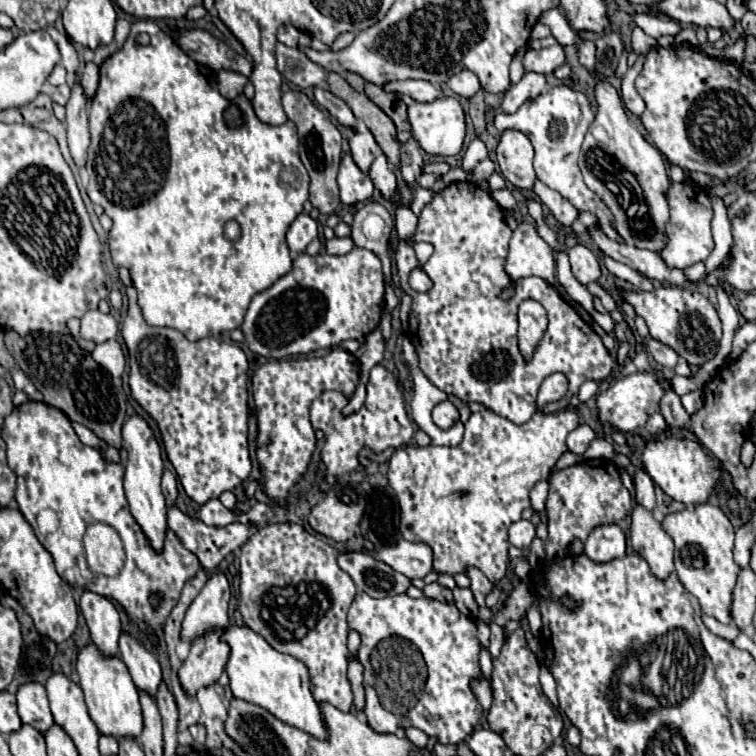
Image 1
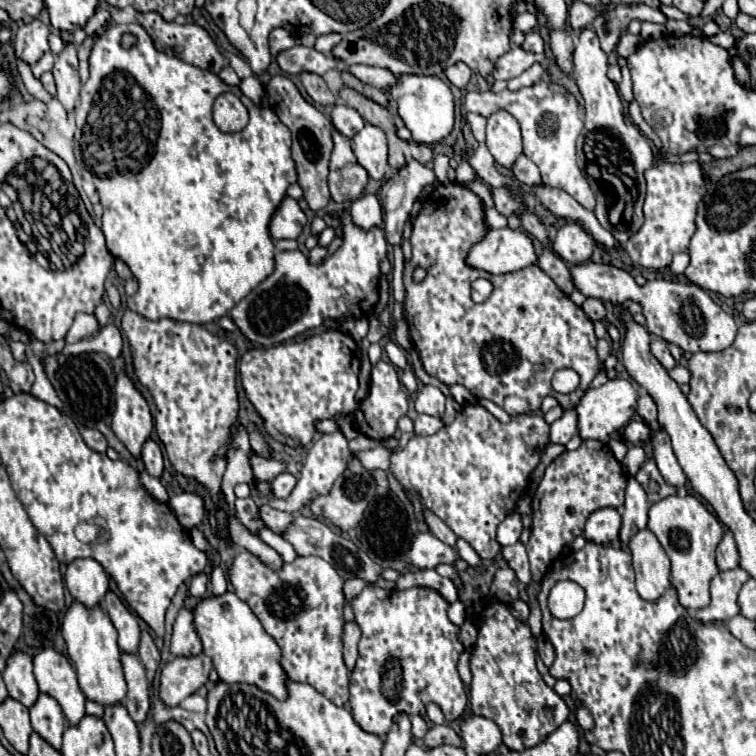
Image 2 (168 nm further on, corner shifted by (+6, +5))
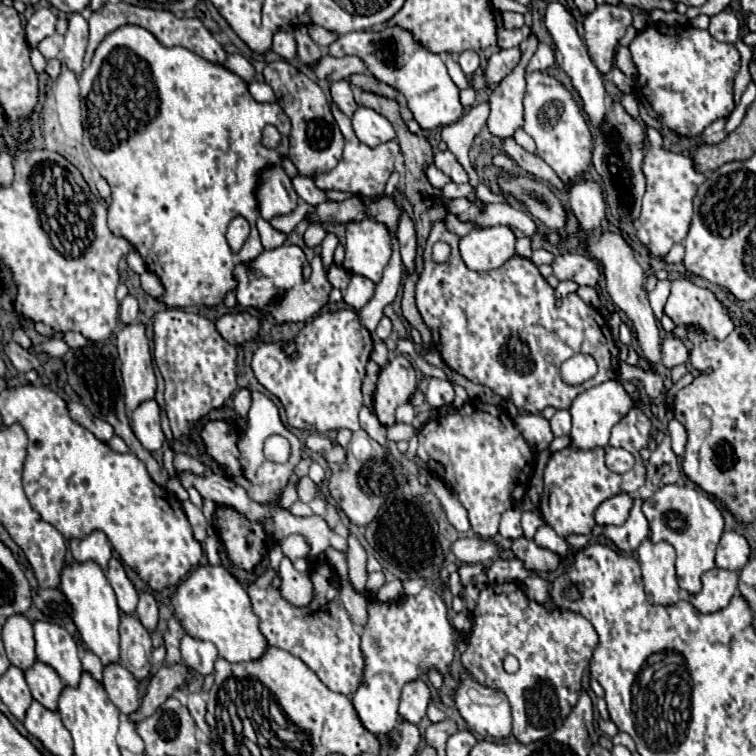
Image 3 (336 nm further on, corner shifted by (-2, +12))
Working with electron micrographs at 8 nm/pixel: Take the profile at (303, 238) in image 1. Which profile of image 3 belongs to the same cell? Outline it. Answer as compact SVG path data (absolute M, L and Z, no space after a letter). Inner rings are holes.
M282 166L268 168L262 174L262 186L256 192L260 216L264 220L272 220L274 216L288 216L298 206L296 190L292 188L292 180L282 170Z

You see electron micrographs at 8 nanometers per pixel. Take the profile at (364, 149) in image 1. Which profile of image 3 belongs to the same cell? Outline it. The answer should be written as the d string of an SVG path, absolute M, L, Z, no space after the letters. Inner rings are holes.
M346 80L334 82L334 84L330 86L330 92L332 92L332 100L334 100L334 104L336 104L348 118L352 118L352 112L356 112L358 104L354 102L350 84L348 84Z

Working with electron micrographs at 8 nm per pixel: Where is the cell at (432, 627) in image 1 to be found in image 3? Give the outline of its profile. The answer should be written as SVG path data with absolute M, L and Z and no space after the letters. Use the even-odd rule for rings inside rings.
M424 586L420 594L408 596L404 602L380 602L376 598L370 598L368 614L370 620L362 628L360 646L364 656L364 674L358 690L354 692L352 704L364 728L368 728L376 736L382 736L392 732L398 724L396 710L404 684L418 680L430 670L436 670L440 674L450 672L458 634L448 620L444 598L430 586Z

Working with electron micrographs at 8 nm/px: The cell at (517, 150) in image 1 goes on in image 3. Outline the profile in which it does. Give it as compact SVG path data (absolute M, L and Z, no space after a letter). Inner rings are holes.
M530 34L526 40L520 42L522 60L512 70L510 76L506 76L496 90L490 96L490 116L487 126L492 126L492 134L500 140L512 138L518 128L524 124L524 108L522 108L522 96L524 96L524 68L532 54L538 48L536 34Z

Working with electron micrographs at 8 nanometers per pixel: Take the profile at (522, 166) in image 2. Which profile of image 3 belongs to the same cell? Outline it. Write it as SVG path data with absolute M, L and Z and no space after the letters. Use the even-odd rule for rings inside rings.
M518 130L518 132L514 134L514 140L516 140L526 152L532 152L532 154L536 152L536 144L534 144L534 140L532 140L524 130Z

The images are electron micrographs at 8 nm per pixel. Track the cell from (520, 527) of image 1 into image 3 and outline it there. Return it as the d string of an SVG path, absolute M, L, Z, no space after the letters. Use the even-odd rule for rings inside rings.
M512 508L506 510L502 520L500 520L500 536L502 538L510 538L510 540L518 540L522 536L522 526L520 526L520 510Z

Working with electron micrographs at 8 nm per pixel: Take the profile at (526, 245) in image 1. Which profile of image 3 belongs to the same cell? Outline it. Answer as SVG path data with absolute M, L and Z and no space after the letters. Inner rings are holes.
M474 228L460 240L460 254L470 270L486 272L500 268L510 258L514 258L514 246L516 236L510 228Z

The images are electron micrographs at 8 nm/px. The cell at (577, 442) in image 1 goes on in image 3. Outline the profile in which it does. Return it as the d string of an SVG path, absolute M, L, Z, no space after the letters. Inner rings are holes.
M558 410L552 418L550 418L550 426L554 436L566 436L572 430L572 422L570 422L570 412L568 410Z

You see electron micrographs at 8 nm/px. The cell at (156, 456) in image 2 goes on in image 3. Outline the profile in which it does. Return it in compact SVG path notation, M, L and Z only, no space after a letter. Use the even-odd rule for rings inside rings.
M156 400L140 404L132 412L130 422L132 422L132 430L134 430L136 438L140 440L140 444L146 450L156 452L156 450L162 448L164 434L162 434L162 428L160 428L160 408L158 408Z

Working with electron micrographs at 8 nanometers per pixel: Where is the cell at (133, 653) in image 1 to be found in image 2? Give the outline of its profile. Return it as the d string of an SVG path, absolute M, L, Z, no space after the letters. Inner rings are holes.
M110 589L104 595L104 609L108 611L108 615L118 631L120 649L128 651L128 653L136 653L136 647L140 643L138 619L128 611L128 607L122 603L122 599Z

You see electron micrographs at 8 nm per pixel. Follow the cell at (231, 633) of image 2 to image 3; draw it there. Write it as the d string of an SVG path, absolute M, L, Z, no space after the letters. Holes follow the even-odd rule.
M208 564L194 568L190 578L176 588L172 604L176 618L182 618L184 630L198 640L216 644L220 658L228 662L252 662L264 656L268 640L264 640L260 632L260 620L256 620L256 612L252 612L246 590L224 566Z

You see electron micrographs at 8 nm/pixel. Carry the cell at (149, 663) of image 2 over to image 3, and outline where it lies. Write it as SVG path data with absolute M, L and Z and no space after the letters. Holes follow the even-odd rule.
M150 592L140 594L140 602L138 602L138 620L144 624L144 628L154 634L156 626L158 626L158 604L154 600L154 596Z

